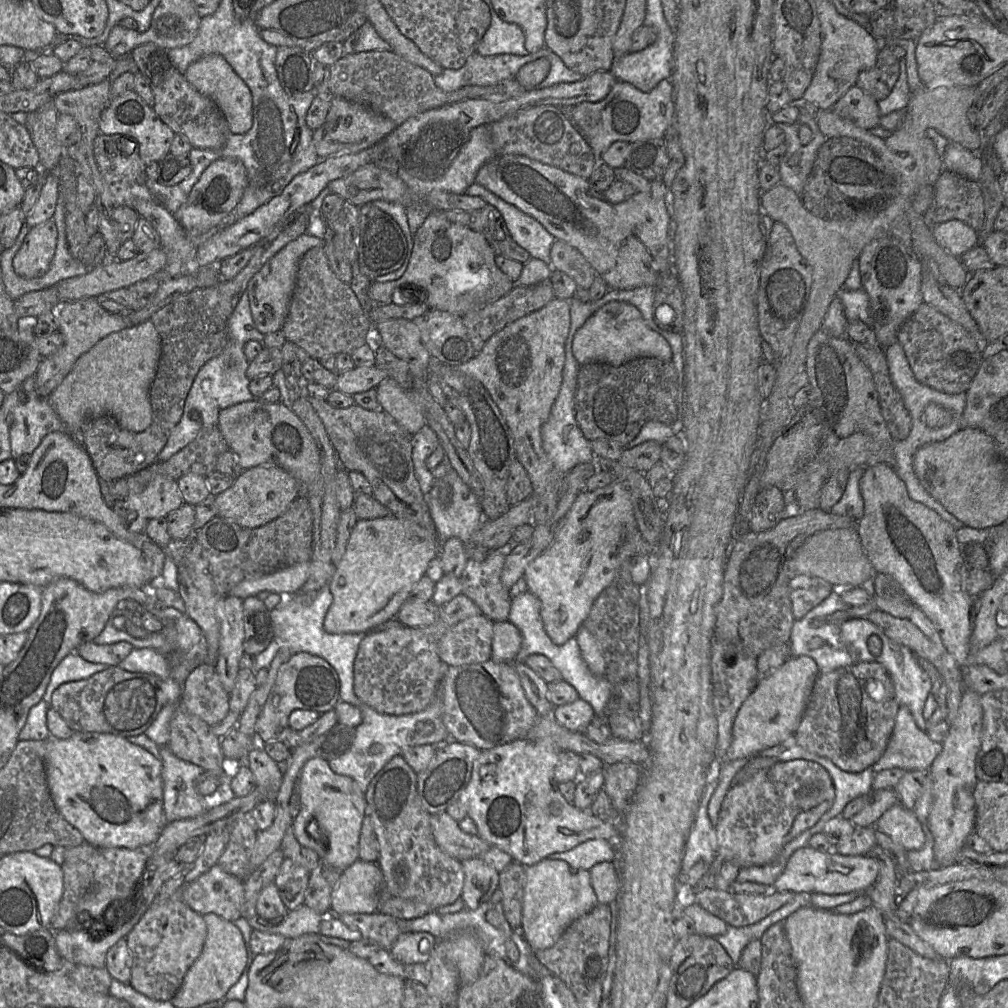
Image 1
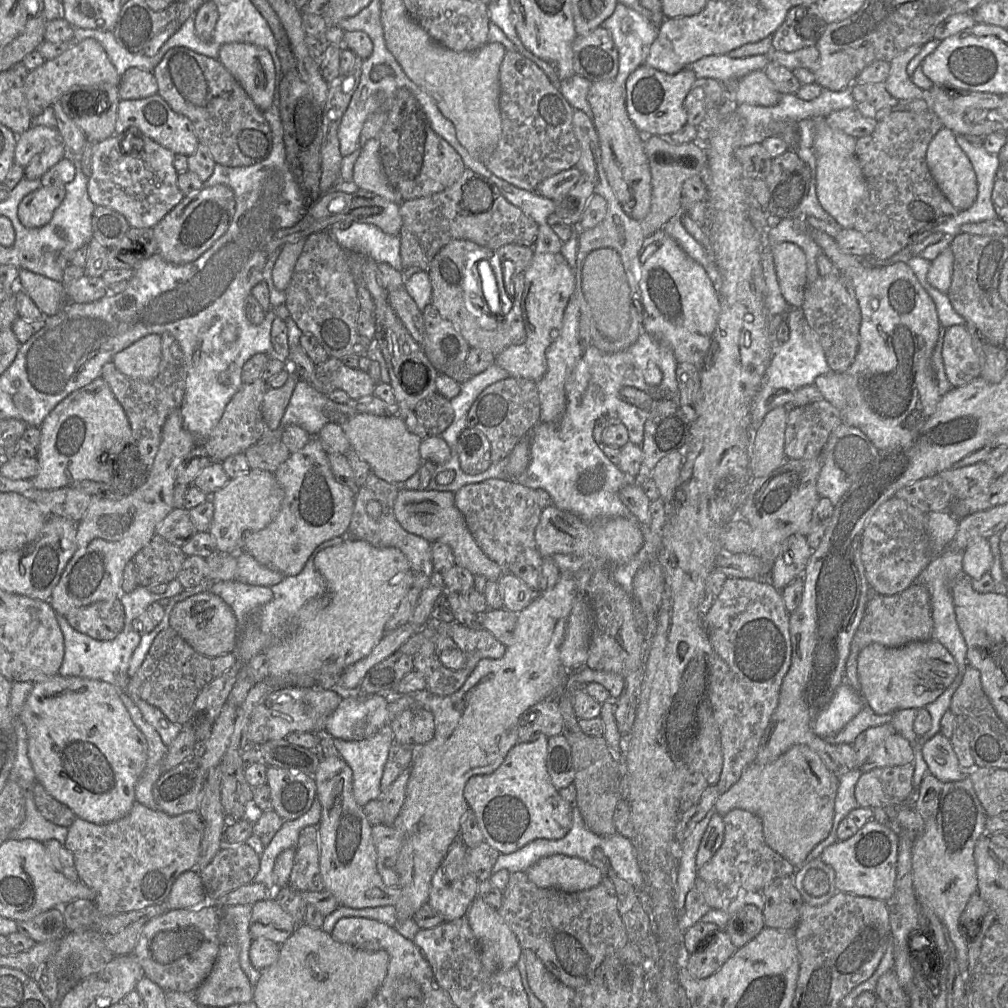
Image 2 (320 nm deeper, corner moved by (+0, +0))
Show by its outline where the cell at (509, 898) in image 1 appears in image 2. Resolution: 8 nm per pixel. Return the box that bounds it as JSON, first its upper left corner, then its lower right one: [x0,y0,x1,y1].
[497,871,628,990]

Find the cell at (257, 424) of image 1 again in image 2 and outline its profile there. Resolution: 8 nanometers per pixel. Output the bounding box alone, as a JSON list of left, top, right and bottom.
[239,437,356,576]

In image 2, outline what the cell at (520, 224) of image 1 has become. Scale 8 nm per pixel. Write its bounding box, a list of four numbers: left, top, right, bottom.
[490,174,555,225]

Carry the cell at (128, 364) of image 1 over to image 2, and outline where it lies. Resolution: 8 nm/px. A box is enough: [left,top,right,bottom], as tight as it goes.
[112,334,161,381]

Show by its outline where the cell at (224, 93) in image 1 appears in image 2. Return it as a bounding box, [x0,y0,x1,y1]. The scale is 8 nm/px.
[219,43,275,112]

